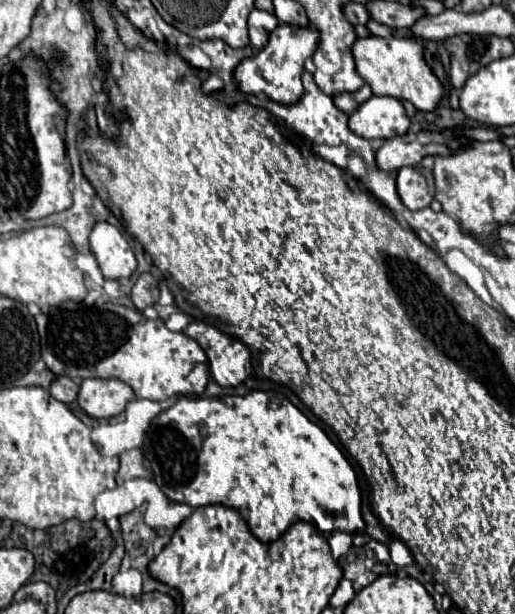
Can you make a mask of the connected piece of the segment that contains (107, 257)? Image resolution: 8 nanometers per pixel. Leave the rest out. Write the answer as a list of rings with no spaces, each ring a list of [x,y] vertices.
[[[105,221],[97,223],[91,231],[89,241],[105,279],[123,281],[133,275],[137,269],[137,259],[115,225],[109,225]]]

